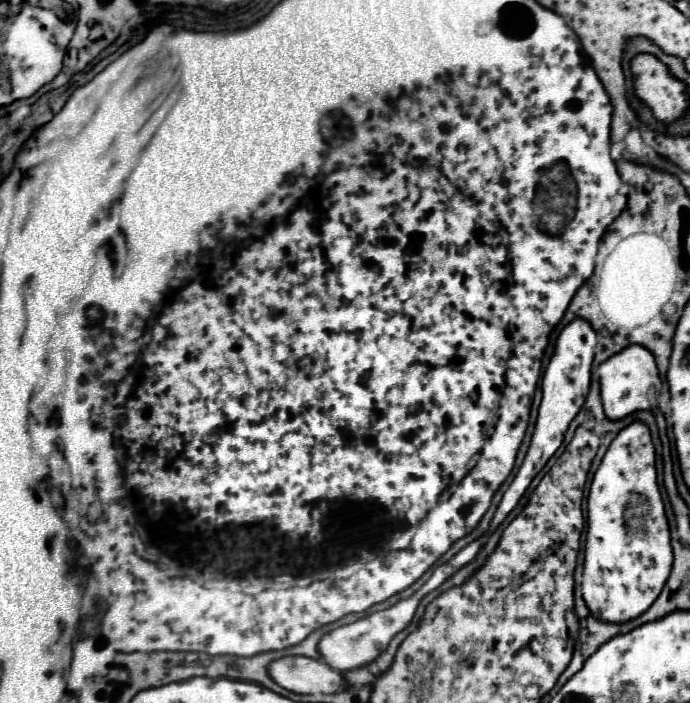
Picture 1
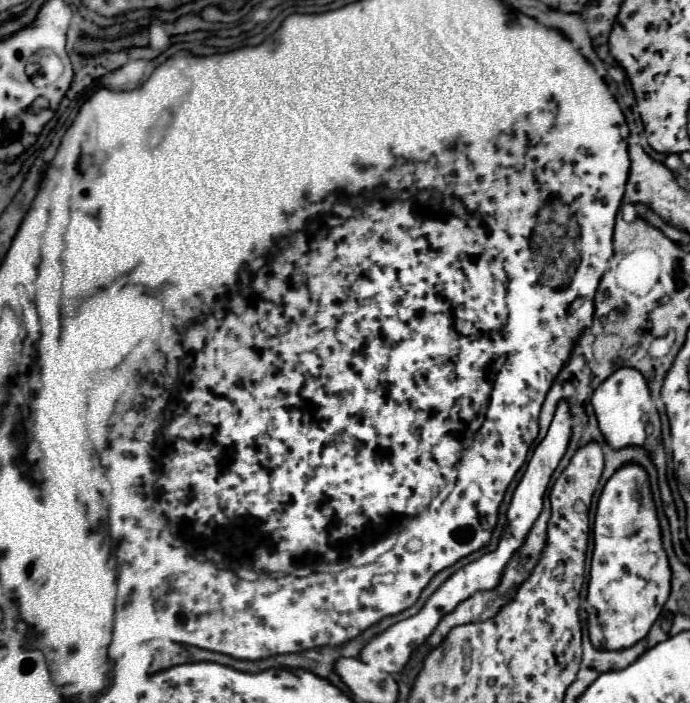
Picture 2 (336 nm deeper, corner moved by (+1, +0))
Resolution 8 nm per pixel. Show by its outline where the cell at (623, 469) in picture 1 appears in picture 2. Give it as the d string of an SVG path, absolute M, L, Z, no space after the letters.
M638 464L622 466L604 486L604 492L598 500L596 520L594 520L594 552L592 552L592 568L590 568L590 582L588 582L588 604L590 608L590 632L598 634L594 636L594 644L604 650L624 650L628 646L634 646L640 642L650 626L656 622L656 618L662 612L662 606L666 604L671 593L672 572L668 566L666 552L662 548L660 540L660 526L656 518L654 502L648 500L644 506L640 506L640 494L644 482L648 480L646 472Z

